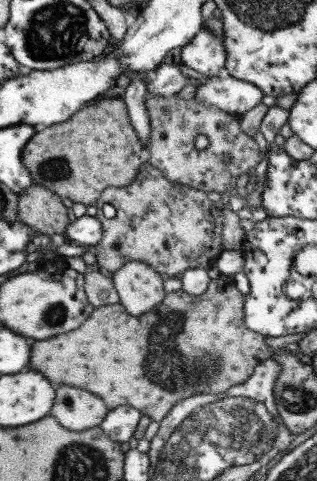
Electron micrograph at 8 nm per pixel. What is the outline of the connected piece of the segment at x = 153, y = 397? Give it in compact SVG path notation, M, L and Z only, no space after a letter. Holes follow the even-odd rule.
M221 273L217 279L210 281L206 292L200 296L180 289L168 293L162 302L140 316L128 314L120 302L95 307L88 320L74 332L56 336L52 340L31 341L28 365L42 372L52 384L68 384L100 396L109 410L128 405L143 415L148 415L152 421L161 421L177 402L189 396L200 393L218 395L243 384L252 376L260 362L271 358L274 349L266 345L266 337L245 325L244 301L245 296L236 289L233 277ZM172 324L180 324L174 348Z

